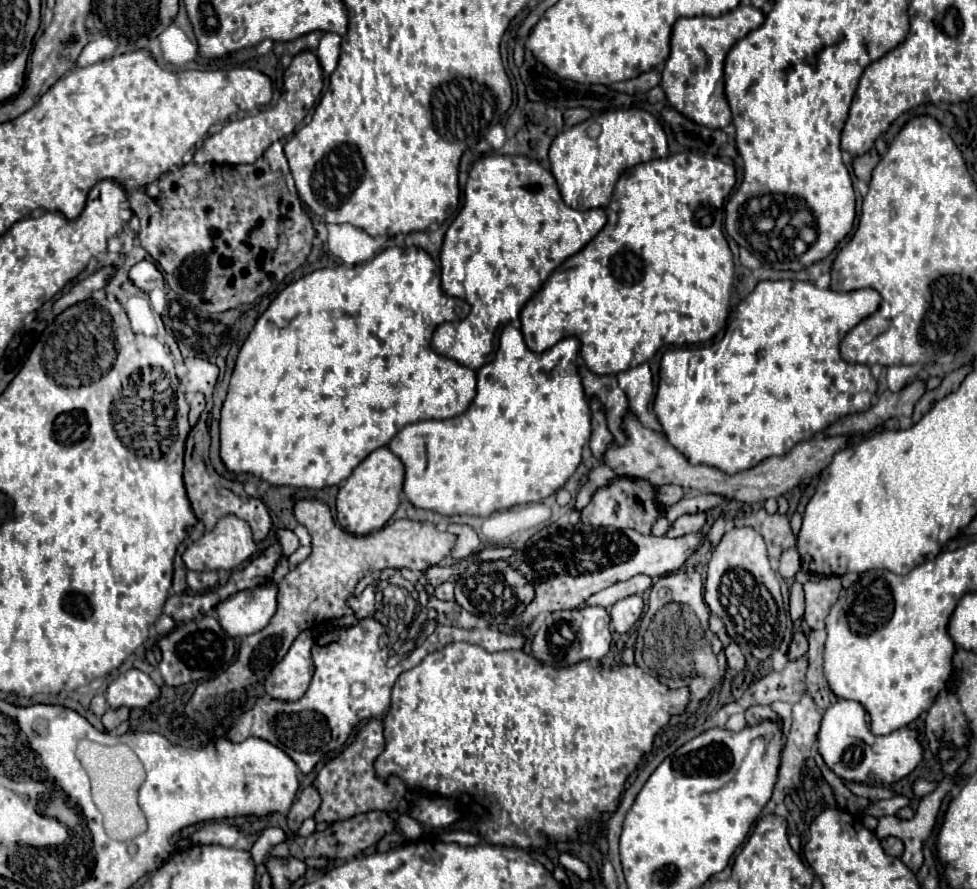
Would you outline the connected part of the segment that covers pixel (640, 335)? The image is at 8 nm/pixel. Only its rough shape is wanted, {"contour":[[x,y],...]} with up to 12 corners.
{"contour":[[680,152],[520,312],[616,374],[726,326],[734,166]]}

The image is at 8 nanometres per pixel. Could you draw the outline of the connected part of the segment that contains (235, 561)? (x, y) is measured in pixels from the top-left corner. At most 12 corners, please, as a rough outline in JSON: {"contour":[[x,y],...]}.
{"contour":[[224,516],[188,546],[188,570],[232,570],[256,552],[250,526]]}

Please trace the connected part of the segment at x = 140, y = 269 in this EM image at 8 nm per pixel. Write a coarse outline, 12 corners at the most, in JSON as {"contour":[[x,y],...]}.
{"contour":[[154,262],[132,266],[130,280],[144,292],[164,288]]}

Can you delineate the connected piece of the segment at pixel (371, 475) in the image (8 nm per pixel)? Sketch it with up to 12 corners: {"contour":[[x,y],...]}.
{"contour":[[378,448],[340,486],[338,524],[380,530],[398,510],[404,464]]}

